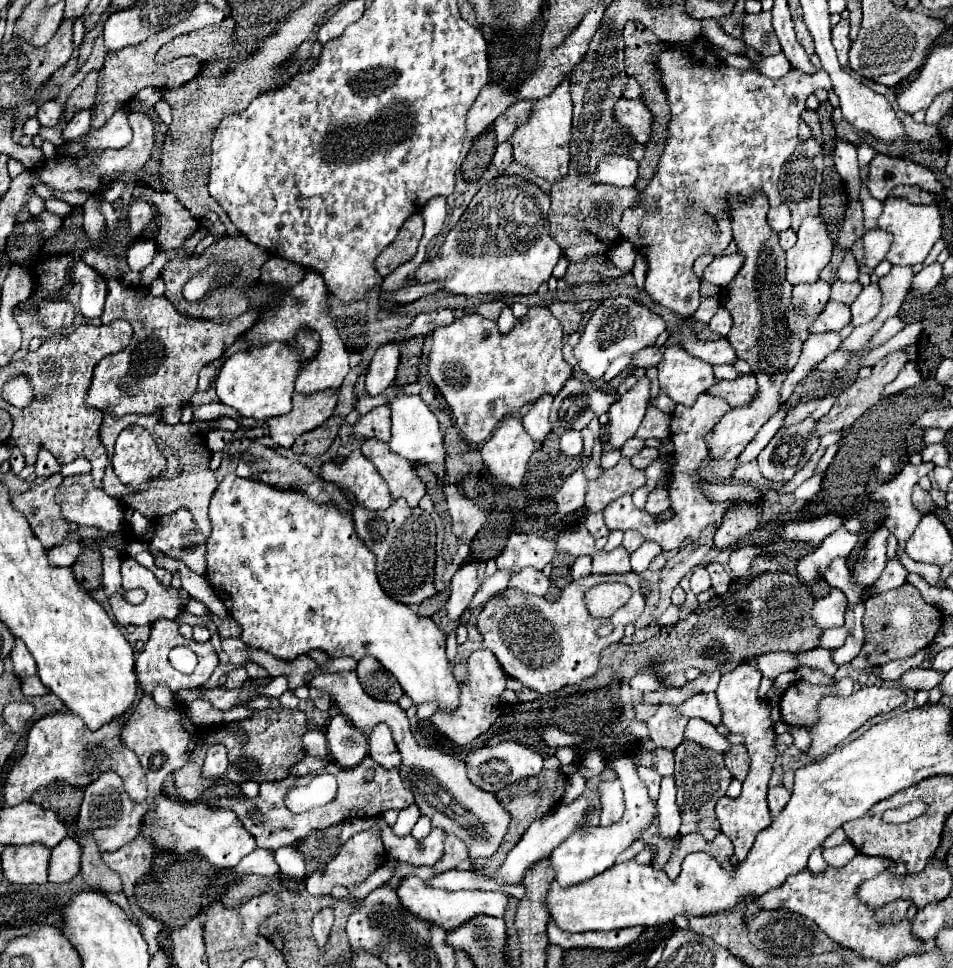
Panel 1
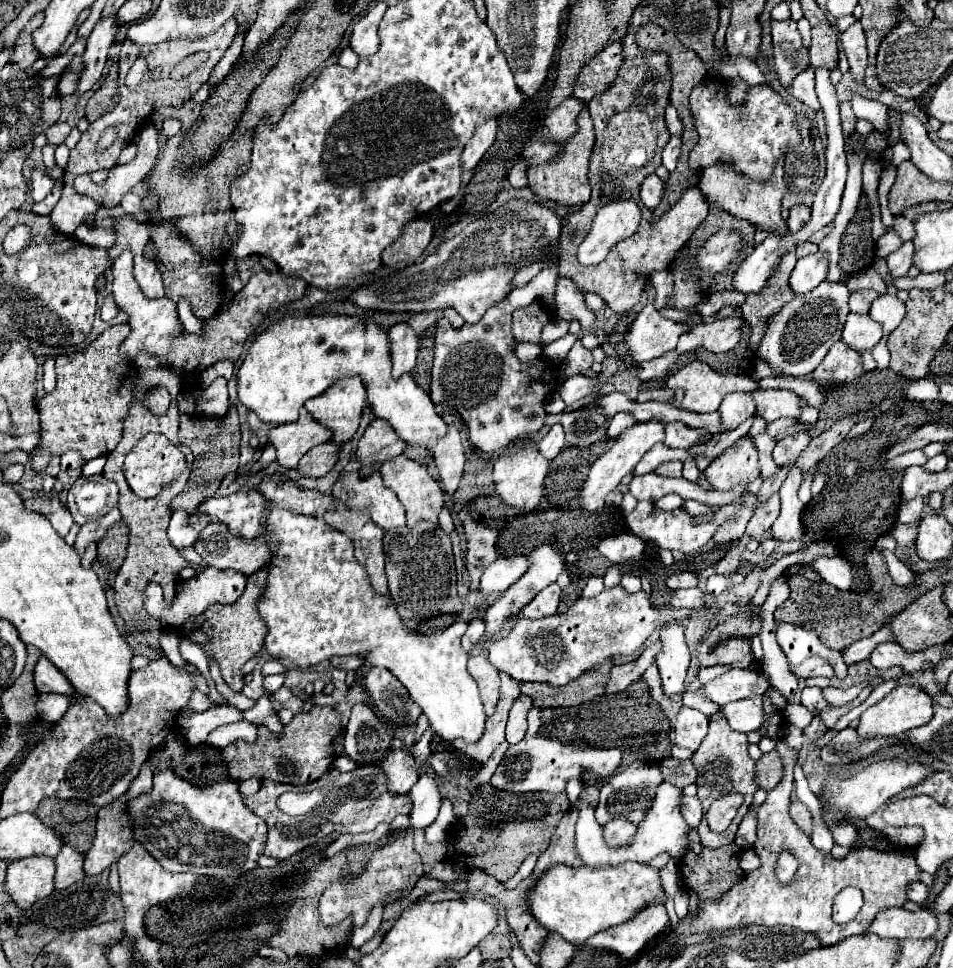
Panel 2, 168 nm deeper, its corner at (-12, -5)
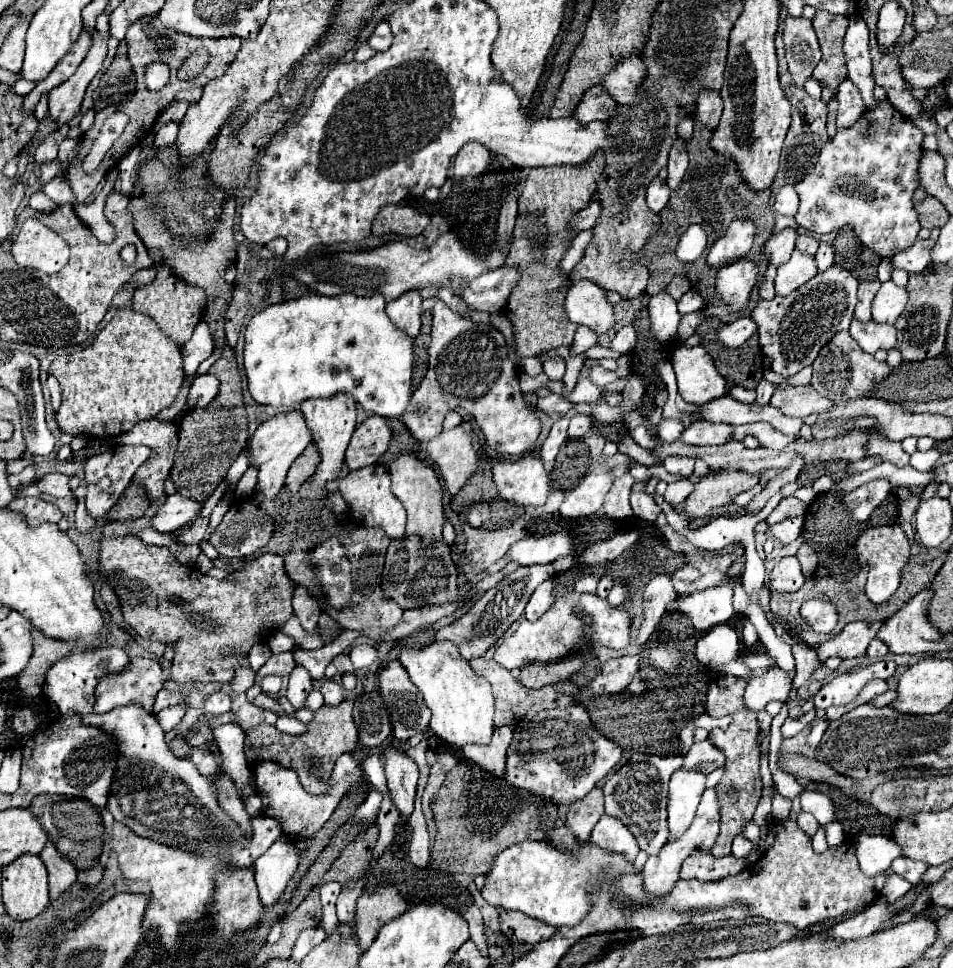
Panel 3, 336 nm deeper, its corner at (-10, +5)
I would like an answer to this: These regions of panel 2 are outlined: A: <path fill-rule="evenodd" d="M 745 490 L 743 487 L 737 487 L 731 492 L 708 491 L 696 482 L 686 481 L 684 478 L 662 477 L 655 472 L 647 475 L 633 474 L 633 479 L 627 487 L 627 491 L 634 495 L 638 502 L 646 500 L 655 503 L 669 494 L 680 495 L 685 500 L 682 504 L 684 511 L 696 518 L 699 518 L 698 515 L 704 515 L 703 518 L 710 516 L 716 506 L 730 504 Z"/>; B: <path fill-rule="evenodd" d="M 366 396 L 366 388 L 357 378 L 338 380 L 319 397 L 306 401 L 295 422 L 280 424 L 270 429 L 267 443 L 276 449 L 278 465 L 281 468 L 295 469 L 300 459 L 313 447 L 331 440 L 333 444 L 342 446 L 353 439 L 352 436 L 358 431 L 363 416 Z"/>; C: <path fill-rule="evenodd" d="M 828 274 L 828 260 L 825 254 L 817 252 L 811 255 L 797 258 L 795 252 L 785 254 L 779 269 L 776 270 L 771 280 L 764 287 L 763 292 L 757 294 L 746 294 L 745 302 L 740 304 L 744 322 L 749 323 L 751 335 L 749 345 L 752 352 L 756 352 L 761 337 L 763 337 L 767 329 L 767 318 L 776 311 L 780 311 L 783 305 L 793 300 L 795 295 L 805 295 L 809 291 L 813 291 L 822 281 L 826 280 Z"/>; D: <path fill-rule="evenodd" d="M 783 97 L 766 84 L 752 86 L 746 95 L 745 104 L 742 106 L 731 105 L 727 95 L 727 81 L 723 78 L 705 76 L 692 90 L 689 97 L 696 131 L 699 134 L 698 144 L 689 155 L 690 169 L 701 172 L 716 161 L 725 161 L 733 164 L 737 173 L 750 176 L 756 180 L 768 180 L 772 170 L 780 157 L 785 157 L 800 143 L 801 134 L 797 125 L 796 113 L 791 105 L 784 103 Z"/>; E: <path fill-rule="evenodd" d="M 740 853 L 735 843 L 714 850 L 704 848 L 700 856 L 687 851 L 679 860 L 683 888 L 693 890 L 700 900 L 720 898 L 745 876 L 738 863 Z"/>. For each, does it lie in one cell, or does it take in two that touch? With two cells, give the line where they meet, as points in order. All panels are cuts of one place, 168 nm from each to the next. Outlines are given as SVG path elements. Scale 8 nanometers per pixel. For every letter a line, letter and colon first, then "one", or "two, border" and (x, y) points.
A: two, border (685, 500), (695, 499), (715, 506)
B: two, border (303, 408), (328, 430), (331, 439)
C: two, border (797, 258), (787, 280), (788, 287), (795, 294)
D: one
E: one

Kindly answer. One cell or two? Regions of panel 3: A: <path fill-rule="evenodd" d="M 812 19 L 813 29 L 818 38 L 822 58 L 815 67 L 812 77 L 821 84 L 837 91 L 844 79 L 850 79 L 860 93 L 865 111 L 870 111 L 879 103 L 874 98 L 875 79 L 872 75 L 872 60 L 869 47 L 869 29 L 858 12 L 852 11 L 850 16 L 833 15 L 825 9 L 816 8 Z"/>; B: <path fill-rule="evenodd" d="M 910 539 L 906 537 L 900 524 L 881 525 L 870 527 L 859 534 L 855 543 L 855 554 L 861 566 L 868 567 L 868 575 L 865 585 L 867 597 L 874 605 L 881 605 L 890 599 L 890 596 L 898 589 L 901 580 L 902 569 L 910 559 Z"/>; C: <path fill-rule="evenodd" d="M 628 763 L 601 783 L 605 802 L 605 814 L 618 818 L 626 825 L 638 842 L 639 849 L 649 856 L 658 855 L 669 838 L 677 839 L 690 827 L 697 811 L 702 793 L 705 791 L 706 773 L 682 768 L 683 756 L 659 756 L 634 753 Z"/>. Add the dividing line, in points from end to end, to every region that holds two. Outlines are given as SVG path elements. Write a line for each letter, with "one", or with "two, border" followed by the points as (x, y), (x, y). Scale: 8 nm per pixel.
A: two, border (848, 16), (848, 24), (842, 39), (842, 51), (847, 78)
B: one
C: two, border (681, 768), (678, 768), (668, 779), (666, 825), (669, 837)

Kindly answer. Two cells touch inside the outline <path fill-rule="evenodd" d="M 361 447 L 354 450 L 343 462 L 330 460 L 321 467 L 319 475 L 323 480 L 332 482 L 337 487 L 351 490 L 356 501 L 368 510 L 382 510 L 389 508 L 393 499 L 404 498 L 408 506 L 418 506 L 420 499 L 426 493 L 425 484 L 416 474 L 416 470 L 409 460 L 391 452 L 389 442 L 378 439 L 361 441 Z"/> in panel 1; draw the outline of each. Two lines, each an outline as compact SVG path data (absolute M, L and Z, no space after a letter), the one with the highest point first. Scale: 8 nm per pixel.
M367 439L360 443L360 451L372 461L380 476L387 482L392 498L404 498L412 508L418 506L426 488L409 460L391 452L389 442Z
M360 449L352 451L343 462L327 461L321 467L319 475L337 487L351 490L356 501L368 510L384 511L392 504L393 498L387 482Z

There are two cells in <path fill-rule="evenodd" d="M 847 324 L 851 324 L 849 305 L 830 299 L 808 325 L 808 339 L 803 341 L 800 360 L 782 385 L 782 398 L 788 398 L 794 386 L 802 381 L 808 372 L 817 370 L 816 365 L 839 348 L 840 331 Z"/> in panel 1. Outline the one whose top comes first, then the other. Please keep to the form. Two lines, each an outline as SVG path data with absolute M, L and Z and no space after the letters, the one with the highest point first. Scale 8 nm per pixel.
M828 301L818 316L808 325L808 333L839 332L847 324L851 324L849 305Z
M835 331L809 333L808 339L803 341L802 353L799 356L800 360L798 360L794 370L788 374L782 385L782 398L788 398L794 390L794 386L802 381L802 378L808 372L817 370L816 365L839 348L840 339L840 333Z

